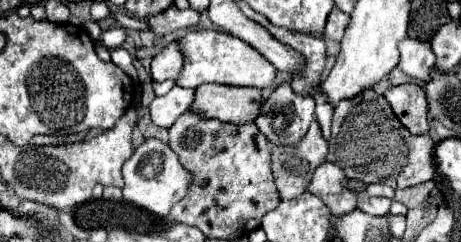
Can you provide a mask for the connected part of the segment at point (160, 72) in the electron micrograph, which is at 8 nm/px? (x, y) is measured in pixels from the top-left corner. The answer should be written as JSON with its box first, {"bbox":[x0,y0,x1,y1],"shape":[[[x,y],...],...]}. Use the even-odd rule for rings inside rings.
{"bbox":[152,43,182,81],"shape":[[[170,43],[168,47],[162,49],[160,55],[156,55],[152,59],[152,81],[166,81],[166,79],[176,79],[176,75],[180,75],[180,67],[182,67],[182,57],[180,49],[176,47],[176,43]]]}

